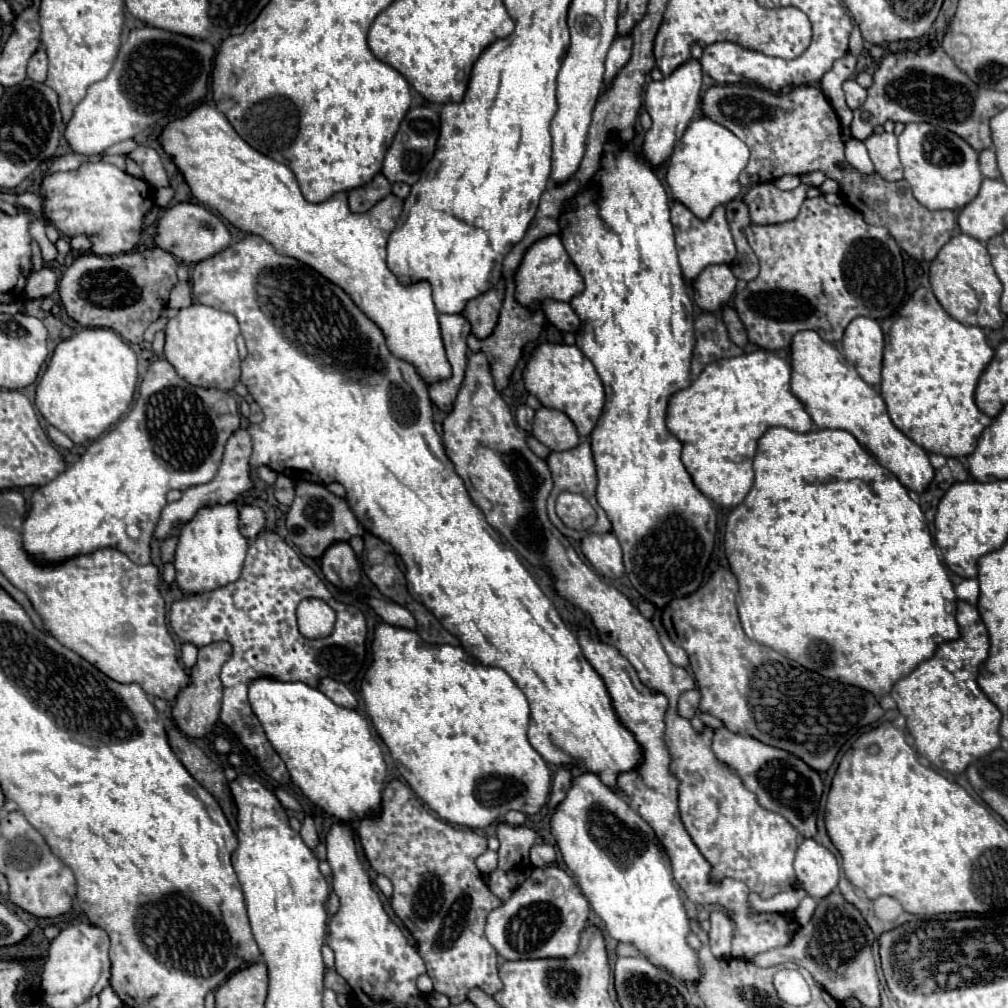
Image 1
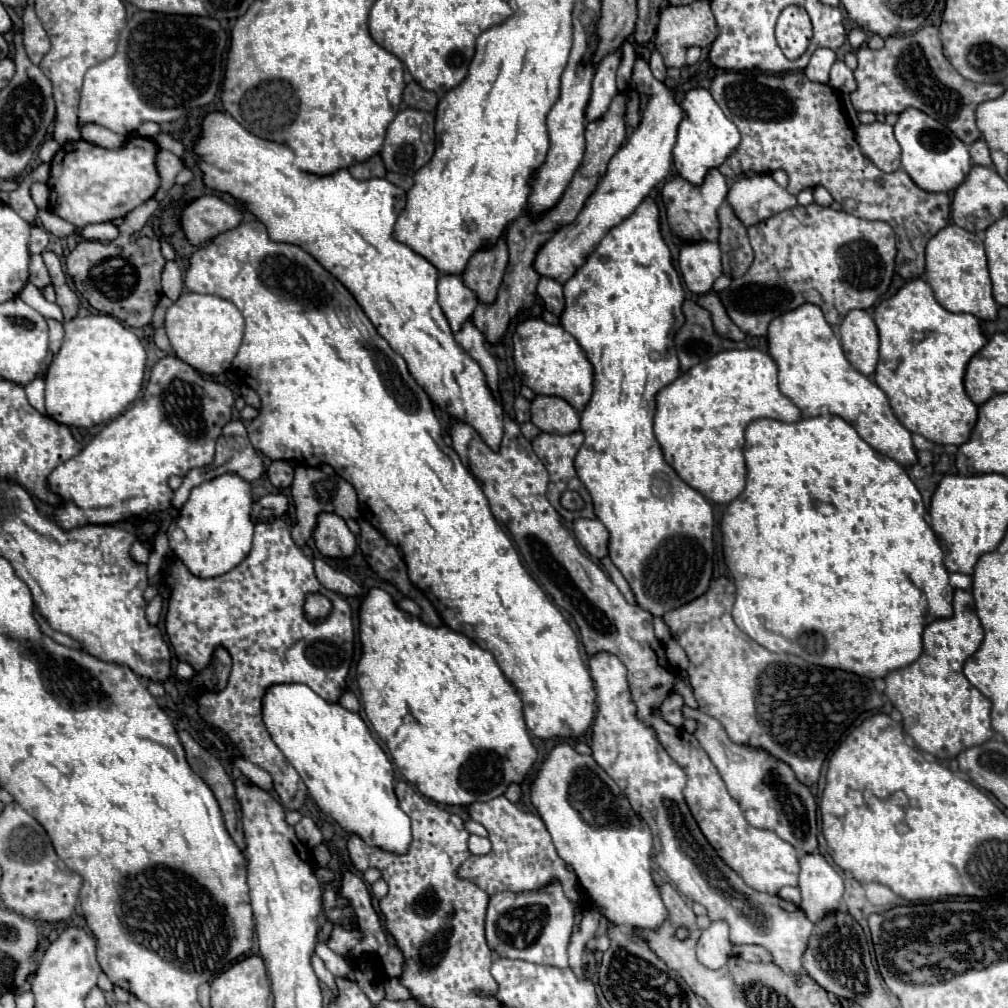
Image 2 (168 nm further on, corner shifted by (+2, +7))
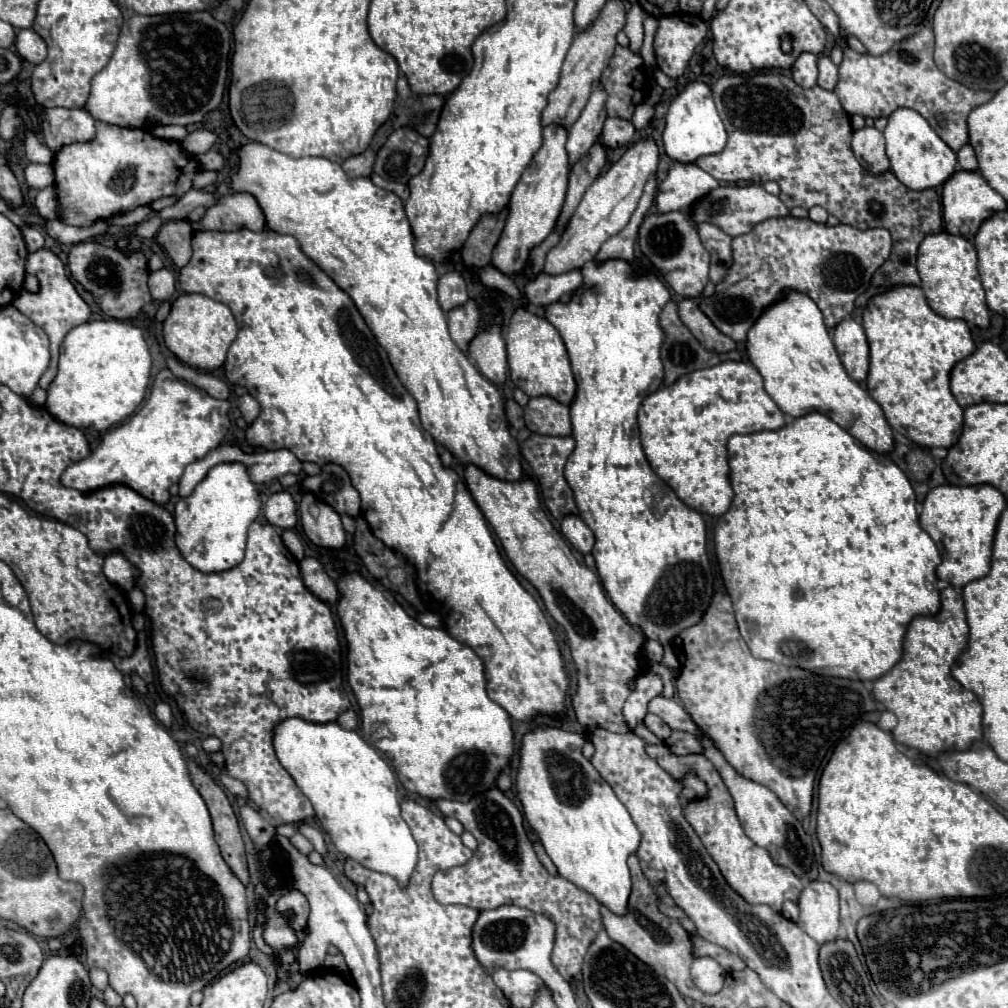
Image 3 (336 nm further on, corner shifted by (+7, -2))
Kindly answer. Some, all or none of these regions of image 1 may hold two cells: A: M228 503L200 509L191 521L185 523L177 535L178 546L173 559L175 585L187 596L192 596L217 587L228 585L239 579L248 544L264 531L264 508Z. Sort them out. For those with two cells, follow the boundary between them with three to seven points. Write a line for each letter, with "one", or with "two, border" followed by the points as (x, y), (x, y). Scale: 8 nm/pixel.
A: two, border (239, 507), (238, 529), (249, 541)

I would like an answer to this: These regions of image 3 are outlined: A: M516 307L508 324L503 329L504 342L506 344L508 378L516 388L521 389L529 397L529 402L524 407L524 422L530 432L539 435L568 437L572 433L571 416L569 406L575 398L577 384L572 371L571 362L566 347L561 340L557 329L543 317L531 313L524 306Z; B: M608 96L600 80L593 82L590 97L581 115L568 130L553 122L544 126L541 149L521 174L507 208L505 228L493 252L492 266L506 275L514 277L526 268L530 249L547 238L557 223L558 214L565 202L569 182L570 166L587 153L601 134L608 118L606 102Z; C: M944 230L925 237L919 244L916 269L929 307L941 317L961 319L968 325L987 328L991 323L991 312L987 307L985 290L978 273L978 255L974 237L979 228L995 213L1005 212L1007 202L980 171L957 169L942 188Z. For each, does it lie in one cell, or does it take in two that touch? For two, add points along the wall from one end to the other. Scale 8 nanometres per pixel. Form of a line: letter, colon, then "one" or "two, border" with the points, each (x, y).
A: two, border (529, 398), (541, 395), (550, 396), (568, 406)
B: two, border (568, 130), (565, 148), (570, 165)
C: two, border (944, 230), (952, 234), (965, 236), (972, 241)

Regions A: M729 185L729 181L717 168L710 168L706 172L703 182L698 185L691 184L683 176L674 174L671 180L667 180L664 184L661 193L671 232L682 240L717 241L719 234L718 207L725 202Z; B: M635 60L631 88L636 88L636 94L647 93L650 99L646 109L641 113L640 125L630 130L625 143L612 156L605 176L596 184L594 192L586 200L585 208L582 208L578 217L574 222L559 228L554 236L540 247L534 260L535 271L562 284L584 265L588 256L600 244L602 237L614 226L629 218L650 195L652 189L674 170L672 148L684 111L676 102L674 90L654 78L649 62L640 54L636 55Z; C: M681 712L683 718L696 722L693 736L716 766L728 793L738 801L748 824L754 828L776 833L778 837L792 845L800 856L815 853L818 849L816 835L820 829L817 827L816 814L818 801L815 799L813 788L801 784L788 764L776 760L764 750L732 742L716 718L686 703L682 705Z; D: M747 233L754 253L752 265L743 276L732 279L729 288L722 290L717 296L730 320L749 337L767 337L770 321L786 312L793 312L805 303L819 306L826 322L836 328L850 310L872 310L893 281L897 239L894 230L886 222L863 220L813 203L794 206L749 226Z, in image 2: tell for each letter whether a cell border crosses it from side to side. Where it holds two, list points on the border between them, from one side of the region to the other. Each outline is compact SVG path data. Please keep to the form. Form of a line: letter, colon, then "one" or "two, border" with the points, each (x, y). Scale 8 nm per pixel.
A: one
B: one
C: one
D: one

